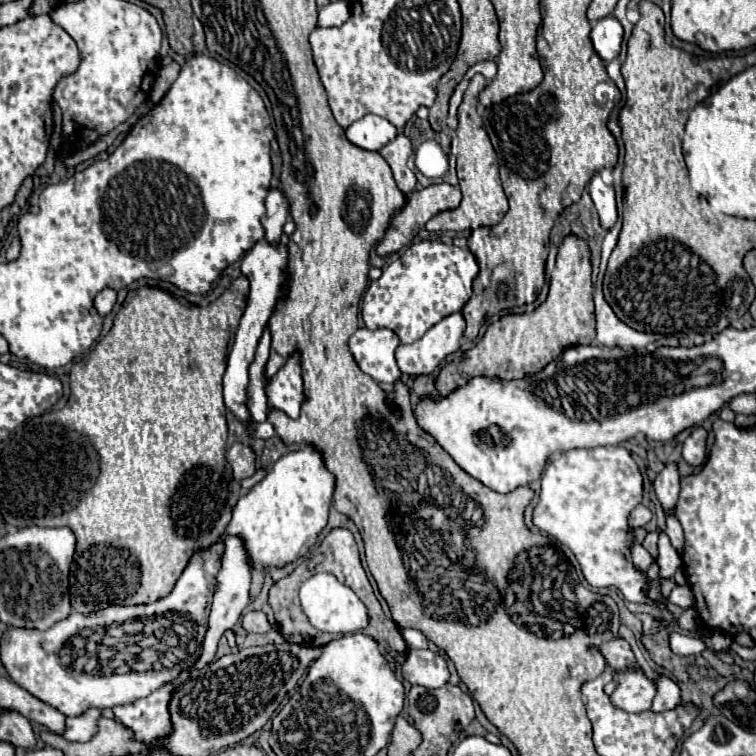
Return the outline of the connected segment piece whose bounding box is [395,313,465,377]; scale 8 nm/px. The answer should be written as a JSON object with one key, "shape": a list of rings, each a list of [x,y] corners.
{"shape":[[[461,313],[443,317],[415,343],[397,347],[395,359],[399,369],[411,377],[431,373],[449,353],[455,353],[459,349],[463,329],[465,321]]]}

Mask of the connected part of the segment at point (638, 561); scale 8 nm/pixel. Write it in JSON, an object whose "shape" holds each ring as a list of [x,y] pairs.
{"shape":[[[639,543],[633,545],[633,563],[635,563],[637,569],[643,569],[643,571],[647,569],[647,551]]]}

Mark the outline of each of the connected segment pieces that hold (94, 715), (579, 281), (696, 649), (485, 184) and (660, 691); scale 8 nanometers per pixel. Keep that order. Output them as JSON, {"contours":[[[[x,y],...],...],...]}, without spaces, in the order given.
{"contours":[[[[91,707],[91,711],[83,711],[83,715],[67,717],[67,731],[63,731],[63,737],[67,741],[87,741],[97,731],[97,719],[101,717],[101,711]]],[[[567,235],[567,239],[563,239],[563,243],[559,245],[559,253],[557,253],[557,265],[551,277],[551,285],[549,285],[549,297],[531,313],[519,313],[519,315],[505,315],[499,321],[491,323],[485,331],[485,335],[481,337],[481,341],[465,351],[463,359],[459,359],[457,363],[447,363],[435,385],[439,389],[441,395],[451,393],[455,387],[465,385],[471,377],[475,375],[487,375],[487,377],[501,377],[501,379],[523,379],[523,375],[533,375],[537,371],[541,371],[543,367],[547,367],[547,363],[559,359],[559,355],[567,349],[567,347],[575,347],[575,345],[591,345],[595,339],[595,315],[593,315],[593,281],[591,281],[591,251],[589,251],[589,243],[583,243],[583,239],[579,239],[577,235]]],[[[669,631],[669,641],[671,641],[673,653],[683,655],[683,657],[699,655],[705,649],[705,643],[699,637],[687,637],[687,635],[677,633],[677,631]]],[[[475,75],[469,81],[469,87],[463,95],[463,103],[459,105],[459,127],[455,130],[451,140],[450,154],[456,158],[456,170],[459,175],[459,187],[463,193],[461,205],[451,211],[443,211],[427,221],[427,231],[464,231],[475,230],[480,227],[492,227],[497,225],[503,215],[507,213],[507,197],[501,187],[499,179],[499,163],[497,155],[491,147],[491,141],[487,137],[487,131],[483,129],[483,121],[477,115],[477,95],[483,89],[485,79],[483,75]]],[[[663,673],[655,675],[655,689],[657,693],[655,693],[651,711],[667,711],[667,709],[673,709],[681,701],[679,685]]]]}

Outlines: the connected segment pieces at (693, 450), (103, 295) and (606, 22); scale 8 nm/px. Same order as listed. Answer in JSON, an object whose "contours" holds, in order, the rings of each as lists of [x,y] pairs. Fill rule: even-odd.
{"contours":[[[[697,427],[693,433],[687,437],[687,441],[683,443],[683,457],[689,465],[701,465],[705,459],[705,441],[707,441],[707,431],[703,427]],[[691,435],[699,435],[695,439],[691,439]]],[[[105,289],[105,291],[101,291],[101,293],[95,297],[93,305],[95,305],[95,309],[97,309],[97,313],[99,313],[101,317],[105,317],[105,315],[111,313],[111,309],[113,309],[113,305],[115,305],[115,297],[117,297],[117,293],[111,291],[111,289]]],[[[609,15],[599,19],[593,29],[591,29],[591,41],[595,51],[599,53],[599,57],[609,63],[613,61],[619,51],[621,51],[621,43],[623,43],[623,25],[619,23],[617,17]]]]}

